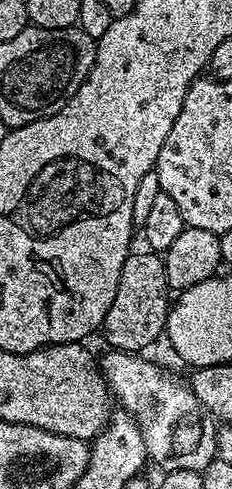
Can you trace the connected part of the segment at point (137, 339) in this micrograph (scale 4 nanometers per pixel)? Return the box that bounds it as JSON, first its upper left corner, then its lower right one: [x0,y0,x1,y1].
[103,251,171,354]

